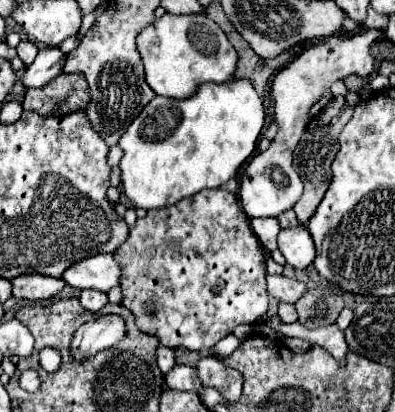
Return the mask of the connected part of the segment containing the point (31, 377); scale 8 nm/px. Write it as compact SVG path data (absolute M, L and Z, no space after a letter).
M29 369L23 372L19 378L19 384L28 392L33 393L37 391L40 386L40 379L37 371Z

